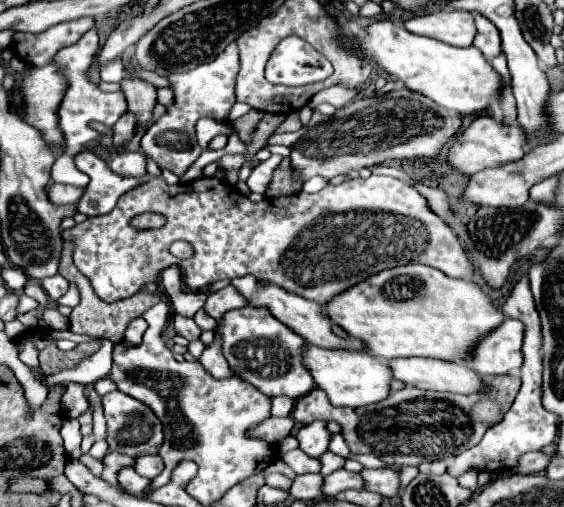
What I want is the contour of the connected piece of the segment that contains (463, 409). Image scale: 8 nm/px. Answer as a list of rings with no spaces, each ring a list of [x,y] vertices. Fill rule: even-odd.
[[[504,375],[492,383],[492,391],[488,395],[474,393],[474,395],[456,395],[456,393],[438,393],[438,391],[422,391],[416,387],[406,387],[402,391],[392,393],[388,399],[368,405],[368,407],[334,407],[322,389],[314,389],[308,395],[296,399],[292,417],[298,423],[312,423],[316,419],[334,419],[344,429],[344,439],[352,453],[374,453],[388,465],[420,465],[424,461],[442,461],[448,457],[456,457],[462,451],[480,443],[482,435],[486,433],[488,425],[474,417],[476,403],[486,399],[498,403],[500,415],[504,415],[518,391],[520,391],[520,377]]]

